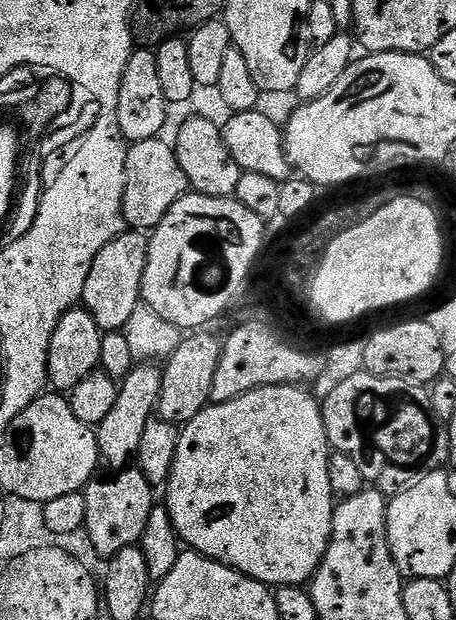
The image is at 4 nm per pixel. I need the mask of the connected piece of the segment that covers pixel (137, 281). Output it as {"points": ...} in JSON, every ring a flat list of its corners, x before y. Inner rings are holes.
{"points":[[125,230,90,265,90,277,86,277,86,289,82,300,83,310,91,313,96,318,96,324,101,332,123,331,134,309,142,301,142,277,146,273,148,264,149,236,142,231]]}

